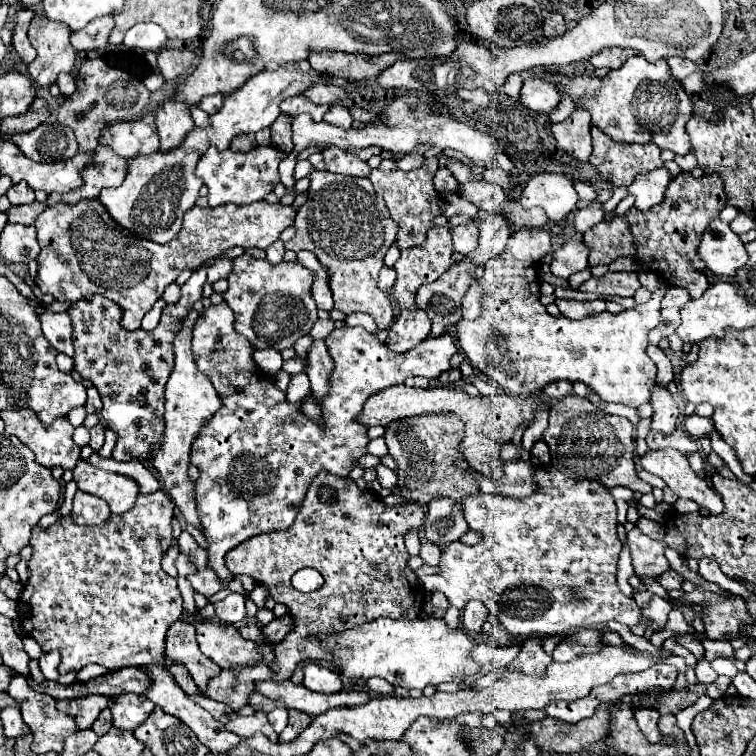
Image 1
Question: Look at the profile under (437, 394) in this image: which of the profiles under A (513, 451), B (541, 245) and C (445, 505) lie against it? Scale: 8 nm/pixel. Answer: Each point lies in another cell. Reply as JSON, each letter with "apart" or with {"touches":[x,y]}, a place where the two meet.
{"A":{"touches":[501,450]},"B":{"touches":[518,395]},"C":"apart"}

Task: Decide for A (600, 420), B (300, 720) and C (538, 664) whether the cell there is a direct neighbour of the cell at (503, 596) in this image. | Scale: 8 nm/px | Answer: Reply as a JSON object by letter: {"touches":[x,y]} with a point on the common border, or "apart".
{"A":{"touches":[579,478]},"B":"apart","C":{"touches":[533,635]}}

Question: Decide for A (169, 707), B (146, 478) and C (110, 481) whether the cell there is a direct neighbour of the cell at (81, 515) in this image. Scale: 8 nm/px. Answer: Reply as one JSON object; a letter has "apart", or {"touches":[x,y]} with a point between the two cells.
{"A":{"touches":[89,526]},"B":"apart","C":{"touches":[97,496]}}

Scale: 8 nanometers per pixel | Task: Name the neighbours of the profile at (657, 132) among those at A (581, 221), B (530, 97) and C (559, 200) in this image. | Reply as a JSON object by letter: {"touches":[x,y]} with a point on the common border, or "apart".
{"A":"apart","B":{"touches":[550,83]},"C":"apart"}

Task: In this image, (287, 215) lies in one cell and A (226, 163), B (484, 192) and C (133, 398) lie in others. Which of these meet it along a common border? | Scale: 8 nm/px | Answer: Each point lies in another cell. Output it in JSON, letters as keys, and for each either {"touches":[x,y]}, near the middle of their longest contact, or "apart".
{"A":{"touches":[236,204]},"B":"apart","C":{"touches":[116,304]}}

